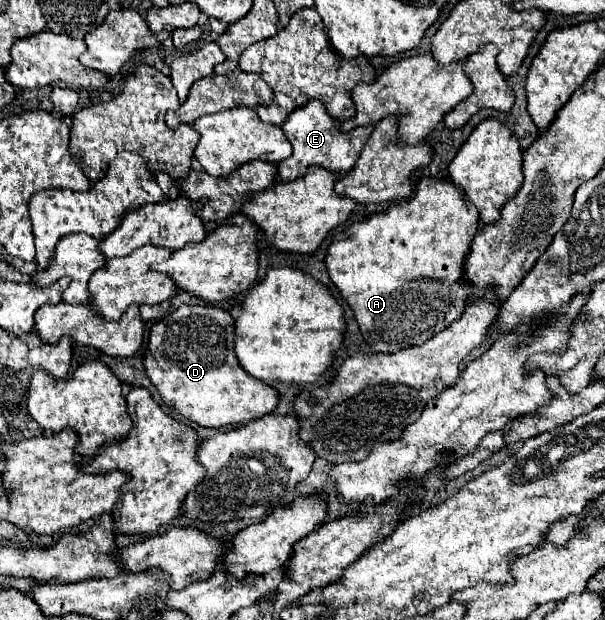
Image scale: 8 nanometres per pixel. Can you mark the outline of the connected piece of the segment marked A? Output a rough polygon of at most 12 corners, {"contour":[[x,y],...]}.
{"contour":[[449,180],[339,232],[325,266],[373,352],[459,320],[479,212]]}

